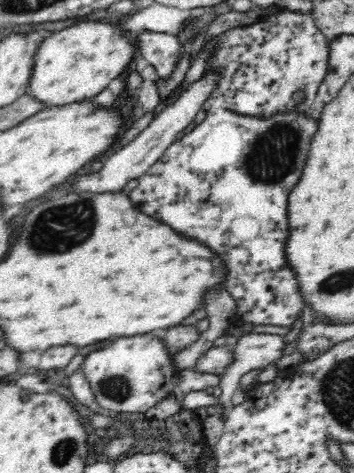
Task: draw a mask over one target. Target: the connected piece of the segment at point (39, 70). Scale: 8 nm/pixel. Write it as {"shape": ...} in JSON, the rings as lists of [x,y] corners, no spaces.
{"shape":[[[84,21],[70,26],[64,30],[51,33],[44,38],[37,46],[33,57],[28,96],[40,102],[42,106],[65,106],[73,102],[81,102],[93,98],[99,94],[106,86],[117,78],[125,70],[125,66],[134,60],[139,52],[134,46],[133,38],[126,38],[122,30],[116,24],[103,23],[103,21]]]}

